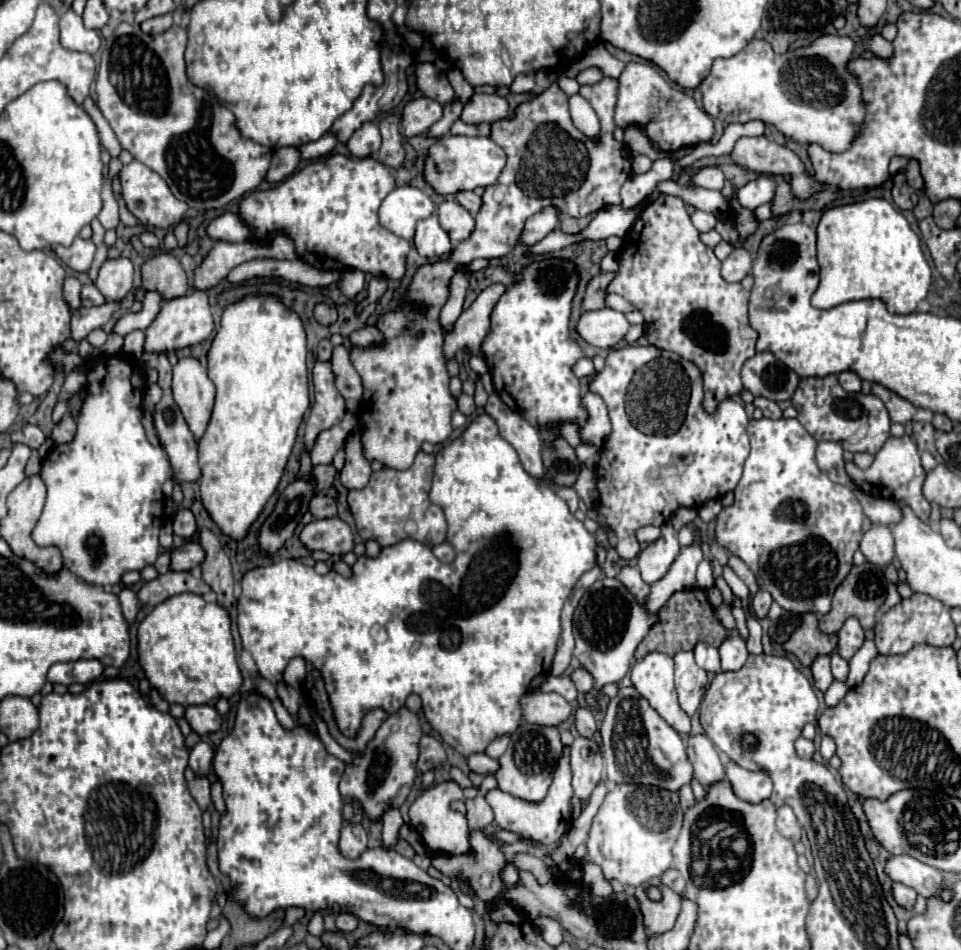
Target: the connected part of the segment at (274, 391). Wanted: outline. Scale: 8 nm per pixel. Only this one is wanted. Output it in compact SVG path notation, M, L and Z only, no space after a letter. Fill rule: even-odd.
M250 293L230 303L220 319L220 329L208 351L208 377L216 385L216 405L210 425L198 443L198 461L202 469L200 495L206 511L216 525L232 539L242 539L264 503L276 491L286 461L296 441L296 431L304 411L310 407L308 367L306 367L306 331L302 319L270 293Z

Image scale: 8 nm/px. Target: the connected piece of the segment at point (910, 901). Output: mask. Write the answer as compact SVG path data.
M892 883L892 895L894 895L894 901L904 909L912 909L916 901L916 891L902 883Z

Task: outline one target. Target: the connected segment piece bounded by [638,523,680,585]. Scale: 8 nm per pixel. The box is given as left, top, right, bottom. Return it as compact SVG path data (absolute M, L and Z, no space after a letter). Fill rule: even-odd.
M672 523L662 525L662 537L644 547L638 555L638 571L646 583L656 583L668 573L670 565L676 561L680 553L680 545L676 539L676 531Z

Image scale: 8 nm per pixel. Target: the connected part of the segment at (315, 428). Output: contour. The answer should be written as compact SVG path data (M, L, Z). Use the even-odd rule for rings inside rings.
M316 361L314 371L312 371L312 381L314 381L314 405L310 411L310 417L306 421L306 447L310 449L316 435L324 429L330 429L332 425L336 425L344 413L346 413L346 405L344 405L344 397L340 395L340 391L336 389L334 383L334 371L332 371L332 363L320 363Z

